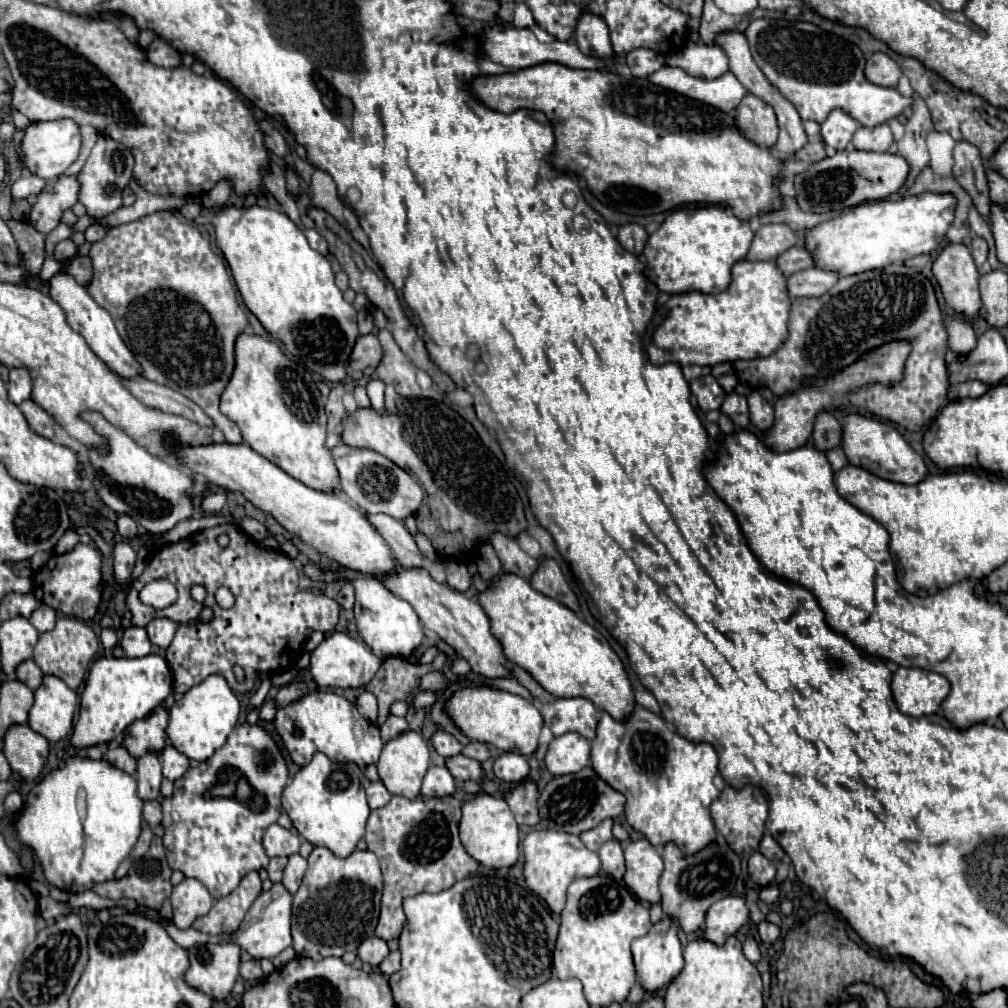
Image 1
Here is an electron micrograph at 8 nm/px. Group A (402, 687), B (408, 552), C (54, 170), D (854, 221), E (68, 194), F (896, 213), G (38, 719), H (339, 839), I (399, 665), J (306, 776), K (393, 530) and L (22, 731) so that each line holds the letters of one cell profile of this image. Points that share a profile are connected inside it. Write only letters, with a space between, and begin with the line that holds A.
A I
B K
C
D F
E
G
H J
L

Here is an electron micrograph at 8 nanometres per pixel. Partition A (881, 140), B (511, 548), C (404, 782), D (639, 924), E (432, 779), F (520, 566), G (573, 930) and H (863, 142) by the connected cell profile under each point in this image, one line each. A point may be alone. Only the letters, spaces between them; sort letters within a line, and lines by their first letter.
A H
B F
C
D G
E

